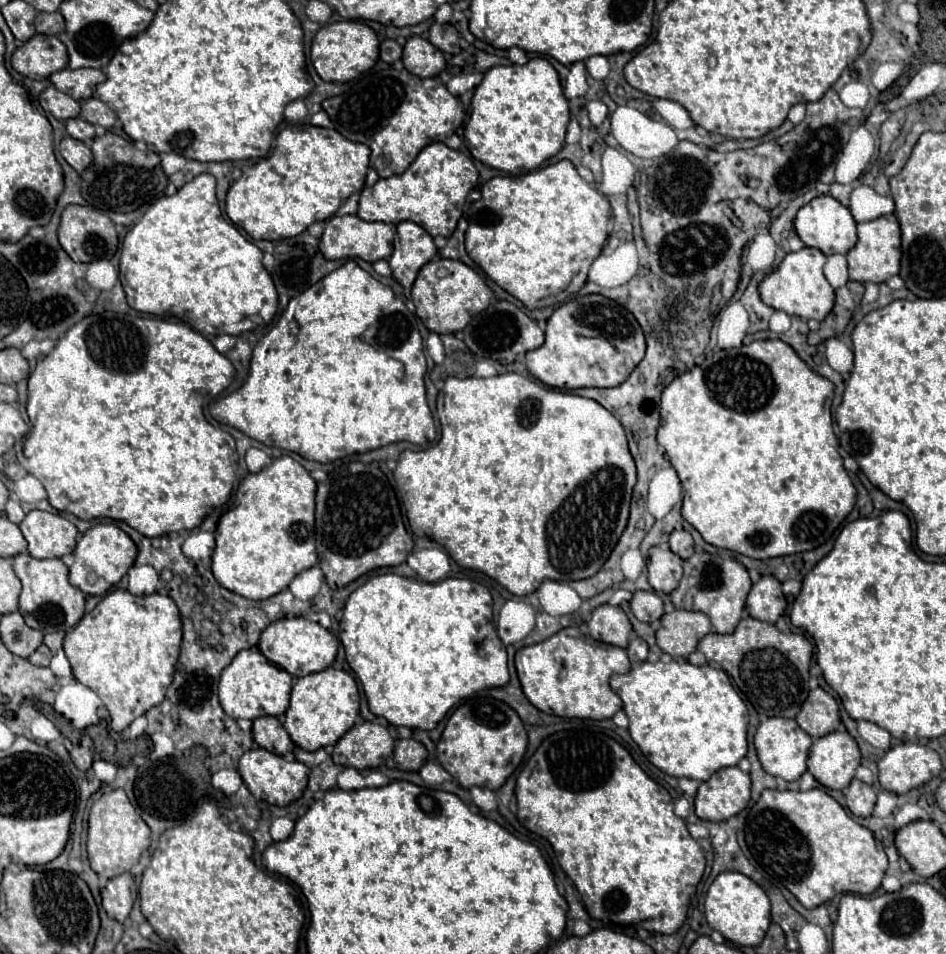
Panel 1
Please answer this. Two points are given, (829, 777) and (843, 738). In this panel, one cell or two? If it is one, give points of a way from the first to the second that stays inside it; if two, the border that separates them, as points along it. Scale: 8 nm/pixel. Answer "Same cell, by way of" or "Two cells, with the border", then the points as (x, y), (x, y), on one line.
Same cell, by way of (827, 772), (833, 766), (834, 747)

